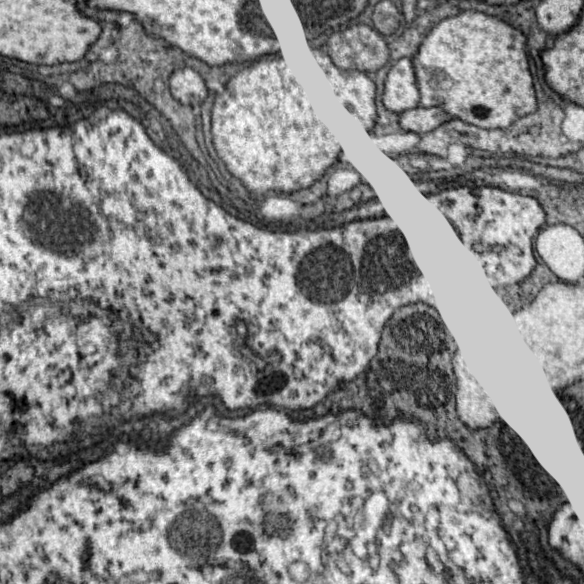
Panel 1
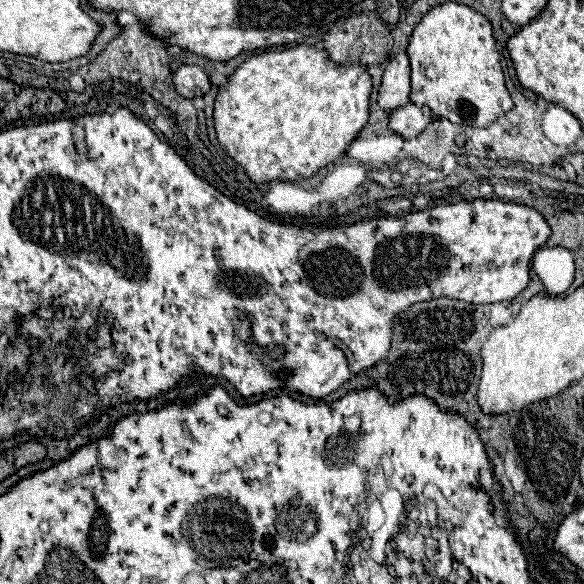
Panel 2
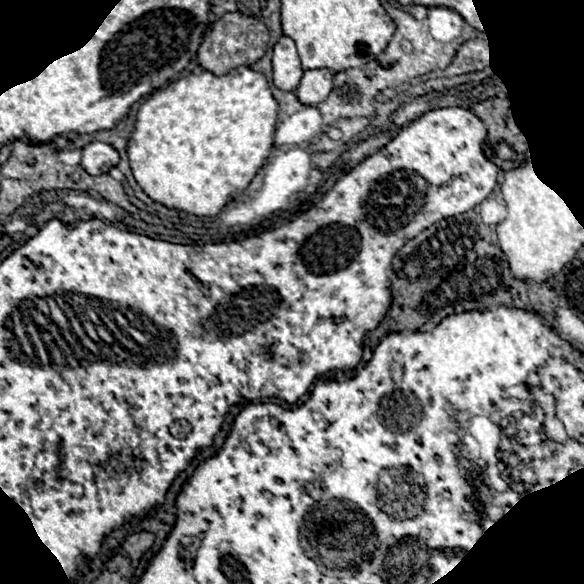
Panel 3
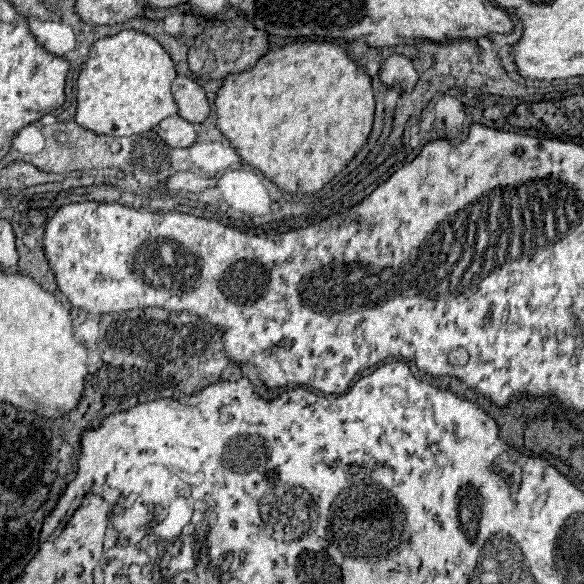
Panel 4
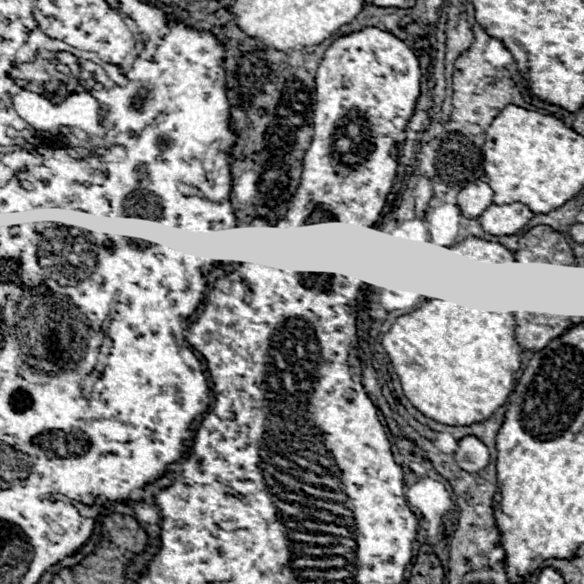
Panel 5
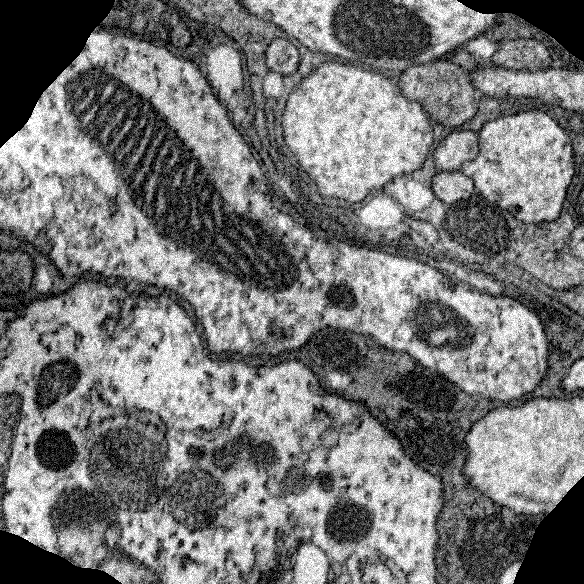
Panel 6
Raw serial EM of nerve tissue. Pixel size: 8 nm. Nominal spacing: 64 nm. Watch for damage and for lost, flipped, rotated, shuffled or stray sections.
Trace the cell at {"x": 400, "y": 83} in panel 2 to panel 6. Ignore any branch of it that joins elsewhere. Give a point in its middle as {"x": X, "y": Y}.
{"x": 459, "y": 146}

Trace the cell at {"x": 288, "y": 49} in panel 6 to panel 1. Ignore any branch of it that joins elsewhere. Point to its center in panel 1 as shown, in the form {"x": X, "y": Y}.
{"x": 186, "y": 86}

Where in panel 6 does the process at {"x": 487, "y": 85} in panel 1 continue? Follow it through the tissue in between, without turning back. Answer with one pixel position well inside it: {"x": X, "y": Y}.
{"x": 525, "y": 167}

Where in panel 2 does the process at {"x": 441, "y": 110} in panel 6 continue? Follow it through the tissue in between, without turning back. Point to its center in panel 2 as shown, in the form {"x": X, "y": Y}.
{"x": 362, "y": 38}

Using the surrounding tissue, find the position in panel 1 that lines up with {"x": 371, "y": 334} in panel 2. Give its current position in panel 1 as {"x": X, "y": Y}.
{"x": 353, "y": 338}

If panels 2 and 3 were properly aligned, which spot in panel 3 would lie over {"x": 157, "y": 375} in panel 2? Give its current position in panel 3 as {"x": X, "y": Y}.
{"x": 215, "y": 430}

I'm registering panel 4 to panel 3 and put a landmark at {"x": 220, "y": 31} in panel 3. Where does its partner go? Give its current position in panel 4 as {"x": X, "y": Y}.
{"x": 228, "y": 34}

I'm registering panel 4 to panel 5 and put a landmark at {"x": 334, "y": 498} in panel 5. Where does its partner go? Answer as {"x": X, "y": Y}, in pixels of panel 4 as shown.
{"x": 473, "y": 216}

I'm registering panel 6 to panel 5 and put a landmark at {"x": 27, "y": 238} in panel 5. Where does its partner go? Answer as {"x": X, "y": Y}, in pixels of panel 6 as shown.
{"x": 182, "y": 539}

